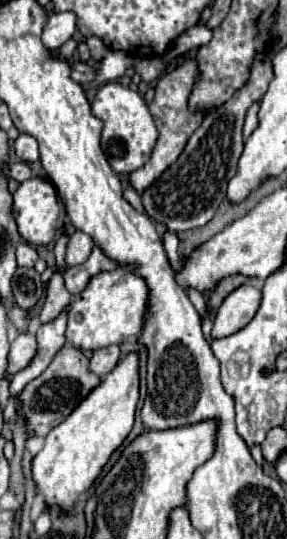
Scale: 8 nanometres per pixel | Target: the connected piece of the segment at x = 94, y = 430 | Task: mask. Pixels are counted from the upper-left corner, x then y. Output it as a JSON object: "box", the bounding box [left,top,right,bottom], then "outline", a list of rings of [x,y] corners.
{"box":[31,354,139,512],"outline":[[[127,354],[105,376],[105,380],[65,418],[65,422],[61,422],[57,428],[53,428],[45,436],[45,446],[41,448],[39,454],[35,454],[31,472],[33,472],[33,482],[37,486],[37,492],[43,496],[45,506],[49,510],[53,510],[57,506],[61,512],[71,512],[77,504],[77,498],[93,486],[93,482],[101,474],[103,466],[109,462],[111,454],[123,444],[123,440],[131,432],[137,400],[139,400],[139,356]]]}

